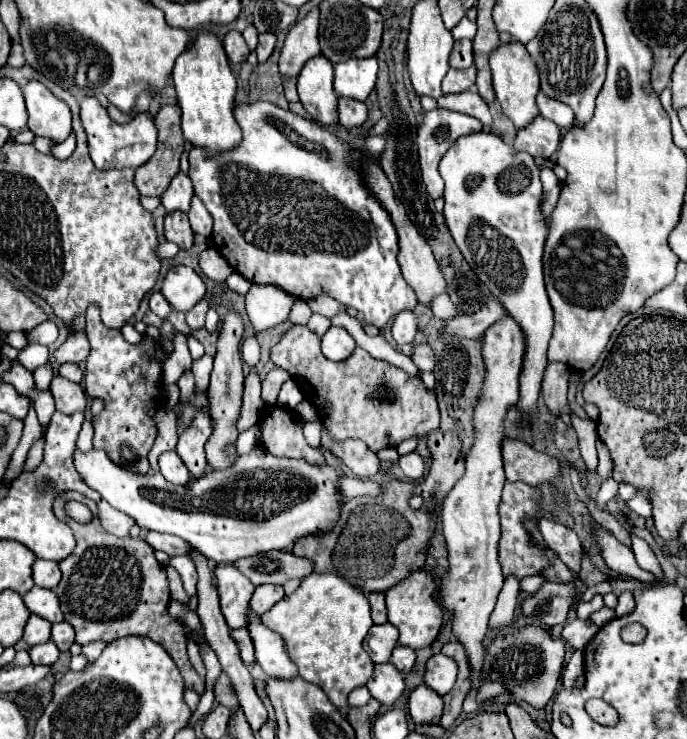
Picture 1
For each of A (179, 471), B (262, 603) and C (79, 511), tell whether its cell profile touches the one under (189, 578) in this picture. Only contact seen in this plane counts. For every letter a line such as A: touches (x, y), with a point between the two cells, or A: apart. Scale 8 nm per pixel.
A: apart
B: apart
C: apart

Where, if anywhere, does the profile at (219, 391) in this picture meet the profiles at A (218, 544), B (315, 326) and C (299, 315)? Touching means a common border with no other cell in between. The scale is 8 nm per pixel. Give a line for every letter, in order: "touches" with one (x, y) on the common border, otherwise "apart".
A: touches (222, 468)
B: apart
C: apart

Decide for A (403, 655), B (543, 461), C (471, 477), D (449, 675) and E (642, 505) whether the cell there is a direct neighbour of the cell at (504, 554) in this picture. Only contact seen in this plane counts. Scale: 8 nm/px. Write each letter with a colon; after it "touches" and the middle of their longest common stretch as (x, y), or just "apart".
A: apart
B: touches (522, 482)
C: touches (500, 531)
D: apart
E: apart

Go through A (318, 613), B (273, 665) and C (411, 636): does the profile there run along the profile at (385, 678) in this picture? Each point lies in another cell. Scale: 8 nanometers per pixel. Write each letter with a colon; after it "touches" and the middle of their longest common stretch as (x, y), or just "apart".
A: touches (371, 675)
B: apart
C: apart

